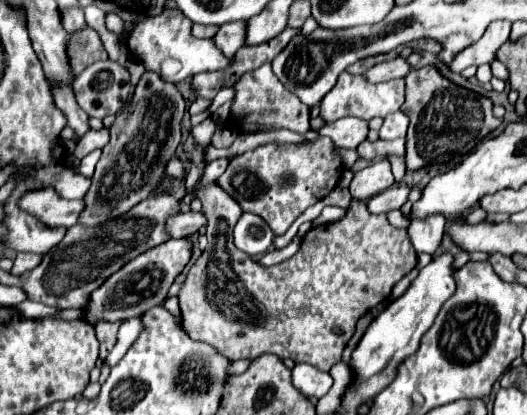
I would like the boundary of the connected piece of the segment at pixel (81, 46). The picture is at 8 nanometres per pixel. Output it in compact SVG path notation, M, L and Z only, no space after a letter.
M86 27L84 31L72 33L68 37L68 55L70 55L70 61L72 61L74 75L80 75L94 61L108 59L108 53L102 47L98 33L90 27Z

